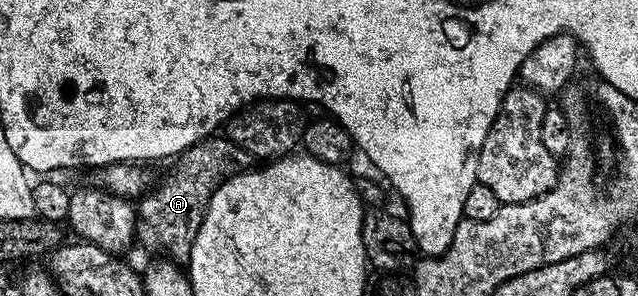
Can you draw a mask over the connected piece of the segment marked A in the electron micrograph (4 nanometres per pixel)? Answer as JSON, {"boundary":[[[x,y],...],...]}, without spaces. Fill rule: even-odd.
{"boundary":[[[214,134],[197,141],[176,157],[173,172],[165,176],[161,185],[158,183],[148,194],[140,197],[136,205],[137,234],[145,248],[153,252],[161,252],[162,257],[173,262],[188,261],[191,246],[195,246],[195,234],[199,234],[199,226],[203,226],[203,218],[207,214],[209,200],[232,176],[250,171],[254,167],[255,157],[243,146],[231,142],[228,135]]]}

